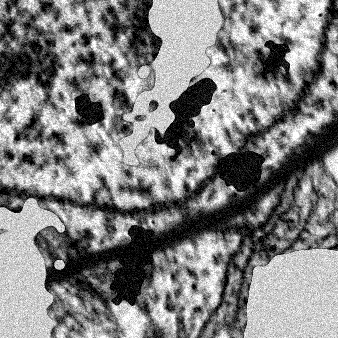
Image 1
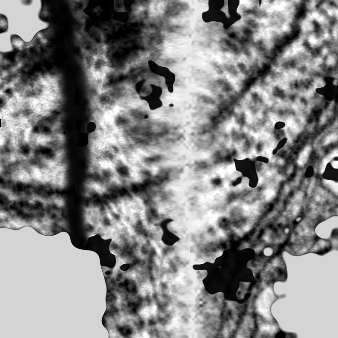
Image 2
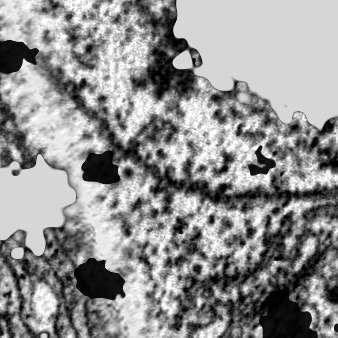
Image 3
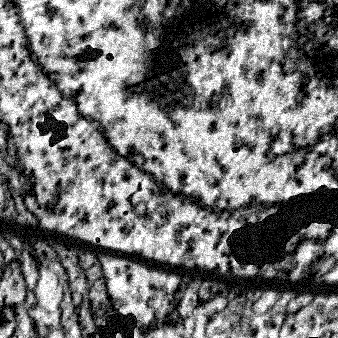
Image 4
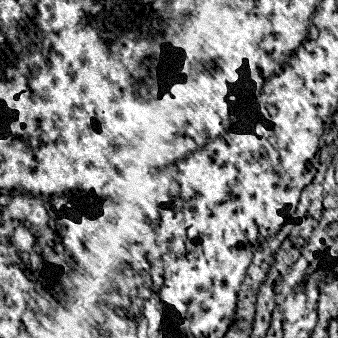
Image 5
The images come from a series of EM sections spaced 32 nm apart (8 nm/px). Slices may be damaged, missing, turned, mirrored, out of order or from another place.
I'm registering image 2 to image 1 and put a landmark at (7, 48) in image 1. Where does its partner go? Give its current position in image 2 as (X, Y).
(36, 44)

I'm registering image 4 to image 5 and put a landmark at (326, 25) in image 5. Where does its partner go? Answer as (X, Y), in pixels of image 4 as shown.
(12, 45)

